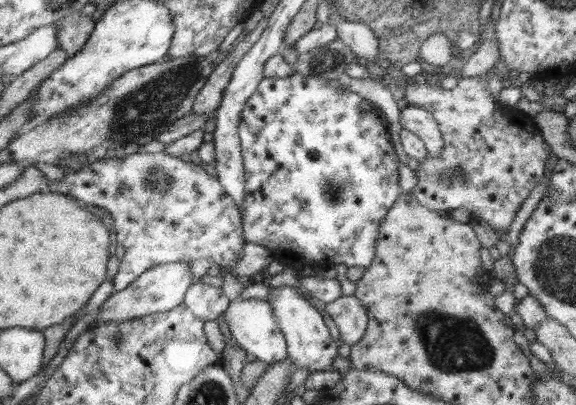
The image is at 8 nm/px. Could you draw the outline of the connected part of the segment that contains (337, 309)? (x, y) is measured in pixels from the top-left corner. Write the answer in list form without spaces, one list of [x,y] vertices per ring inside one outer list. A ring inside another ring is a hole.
[[[340,296],[324,306],[326,314],[338,329],[339,344],[355,345],[367,330],[368,316],[359,299]]]

